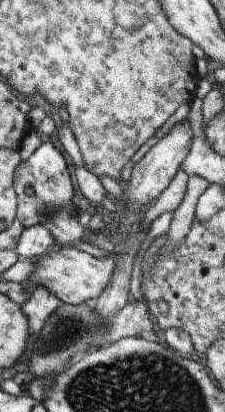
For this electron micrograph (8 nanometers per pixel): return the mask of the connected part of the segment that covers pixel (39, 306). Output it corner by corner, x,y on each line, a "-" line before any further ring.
41,285
35,287
29,299
20,305
21,311
27,319
27,325
29,325
29,334
37,333
43,327
43,323
47,321
47,317
57,307
61,307
61,304
62,302
47,292
45,287
41,287

